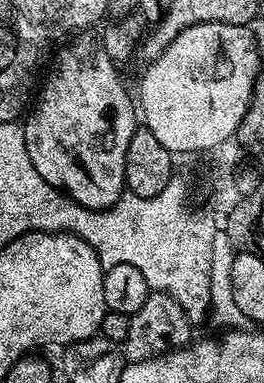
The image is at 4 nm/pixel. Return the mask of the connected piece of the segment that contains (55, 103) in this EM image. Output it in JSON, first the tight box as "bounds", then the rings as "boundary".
{"bounds":[22,32,138,210],"boundary":[[[84,32],[64,51],[61,49],[51,63],[52,71],[38,90],[38,97],[30,113],[23,119],[22,129],[26,140],[26,152],[30,152],[30,164],[38,168],[38,176],[49,182],[55,190],[63,190],[69,198],[82,204],[87,210],[110,210],[125,193],[126,148],[130,148],[130,136],[138,129],[138,110],[134,98],[128,95],[120,79],[117,63],[106,56],[106,48],[99,37]]]}

